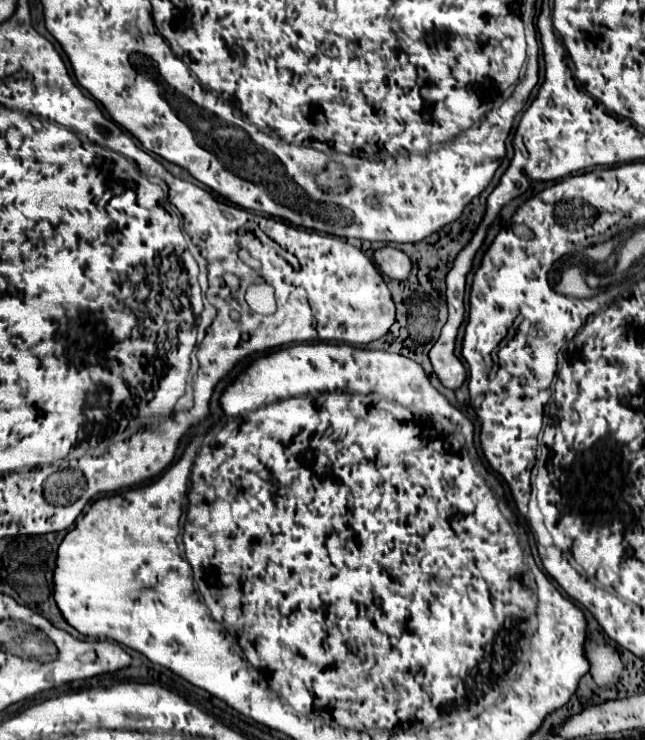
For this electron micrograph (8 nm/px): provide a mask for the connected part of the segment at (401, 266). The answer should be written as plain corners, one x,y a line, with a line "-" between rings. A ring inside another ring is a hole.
390,245
374,251
374,263
378,265
382,275
390,279
398,279
398,281
404,281
404,277
408,277
412,269
410,257
404,251
390,247

